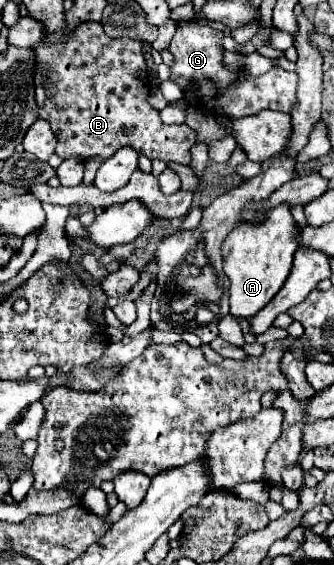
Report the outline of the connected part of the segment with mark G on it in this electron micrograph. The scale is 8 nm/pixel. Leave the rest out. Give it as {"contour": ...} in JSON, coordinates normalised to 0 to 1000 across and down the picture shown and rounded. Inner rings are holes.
{"contour":[[[584,37],[536,41],[530,55],[518,62],[506,90],[524,97],[518,122],[518,143],[548,161],[590,161],[602,186],[626,196],[668,196],[668,207],[686,214],[763,204],[787,193],[823,193],[865,200],[883,182],[883,161],[889,161],[889,133],[847,126],[841,119],[811,119],[781,136],[740,136],[734,126],[686,126],[668,119],[668,58],[638,55],[620,44],[596,44]]]}

